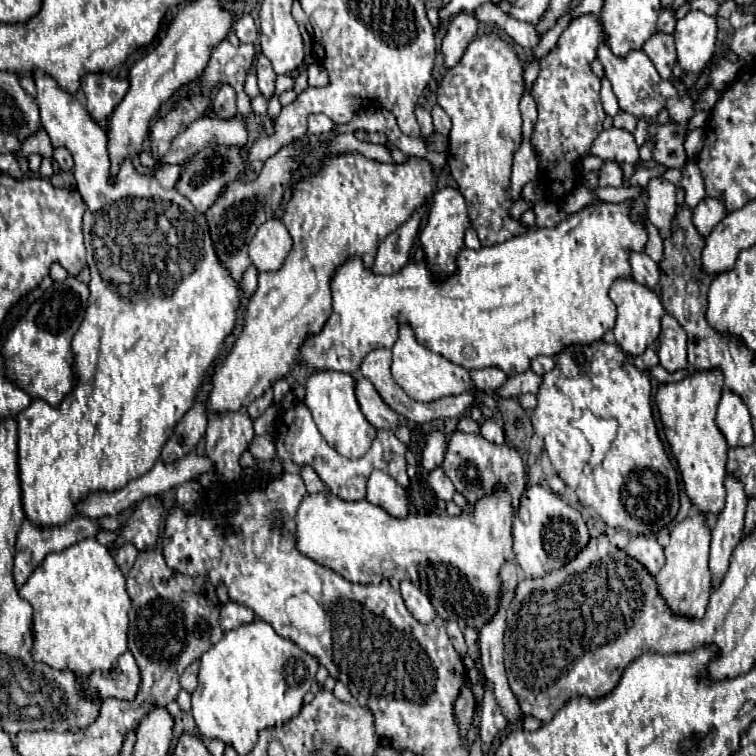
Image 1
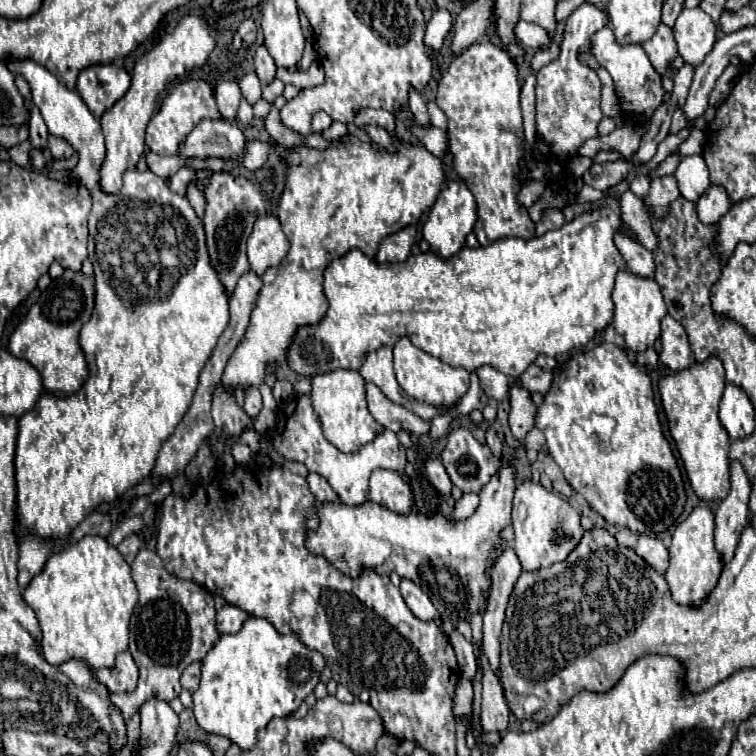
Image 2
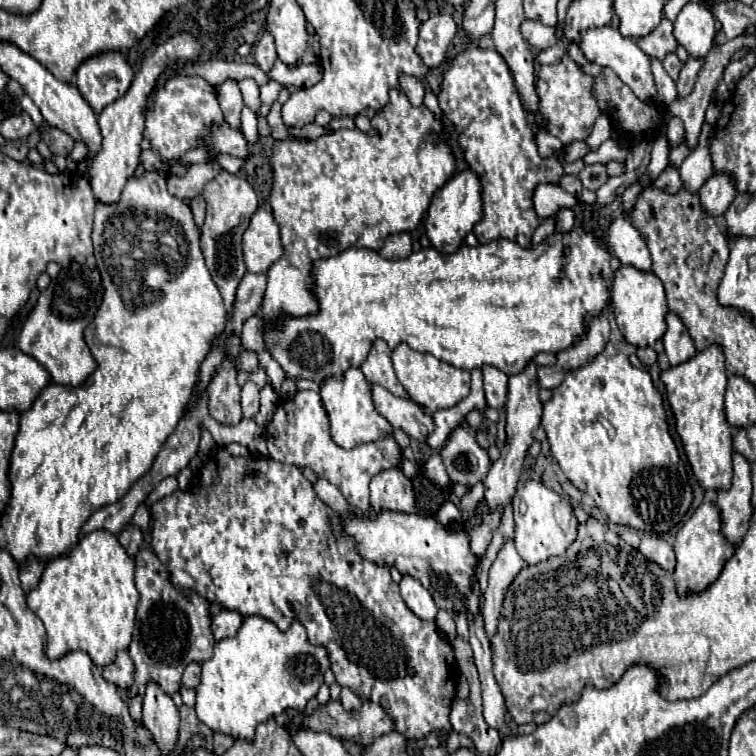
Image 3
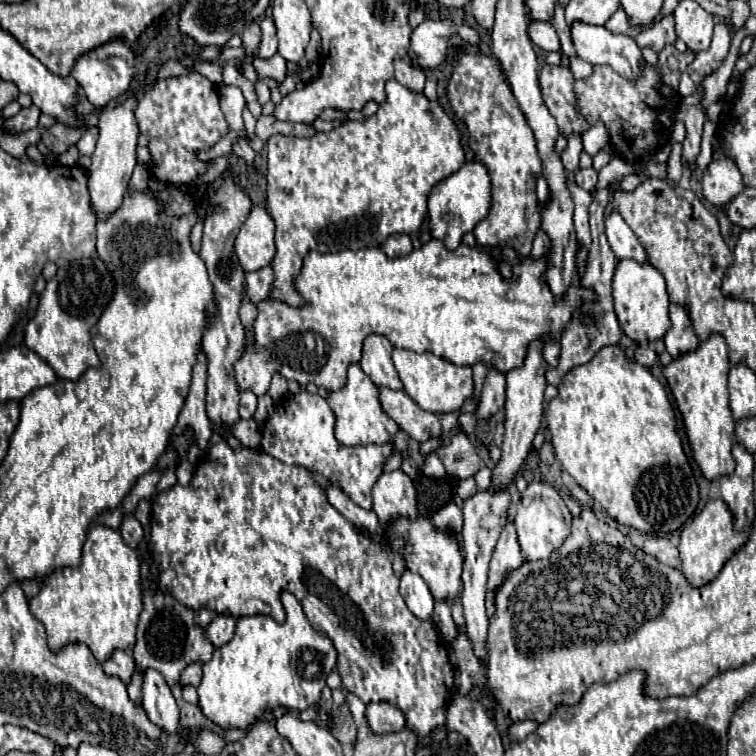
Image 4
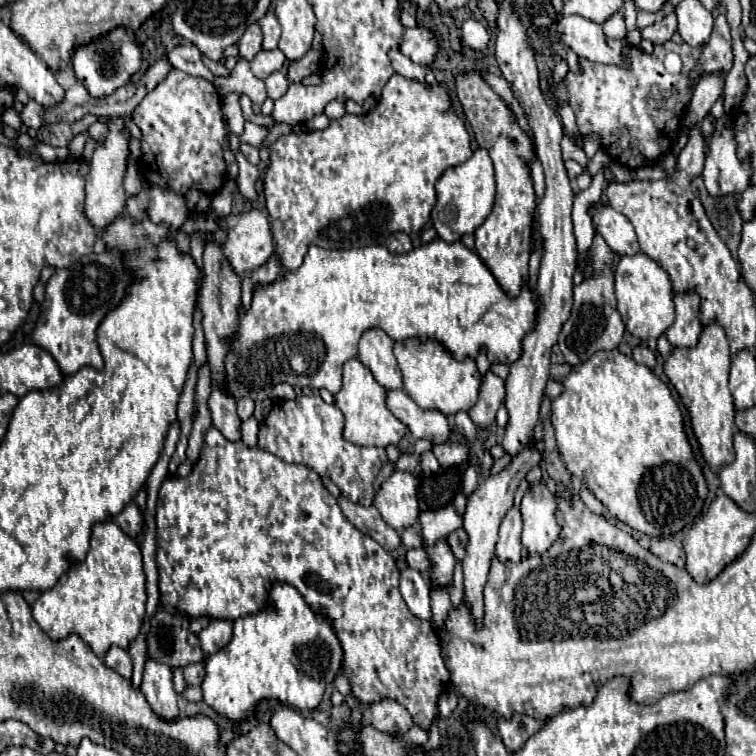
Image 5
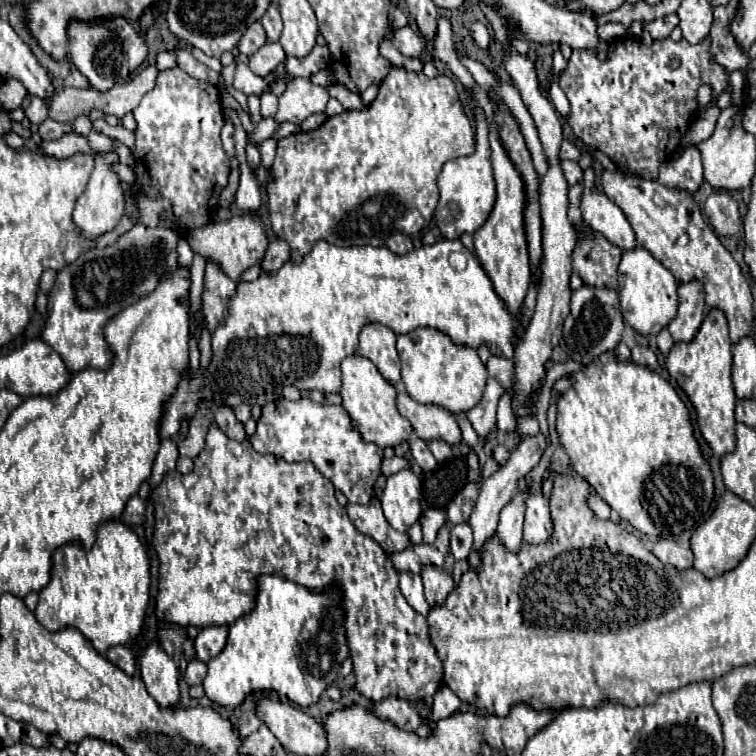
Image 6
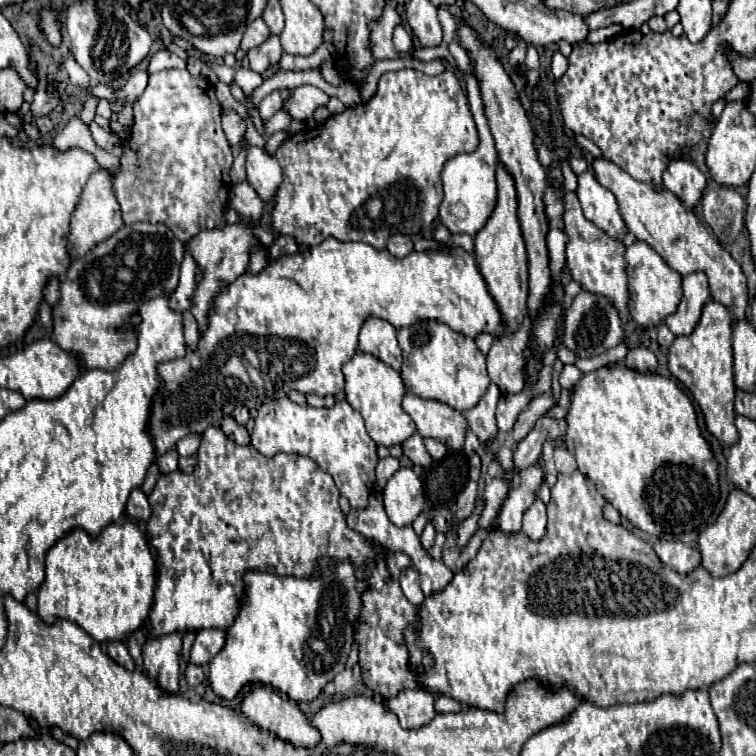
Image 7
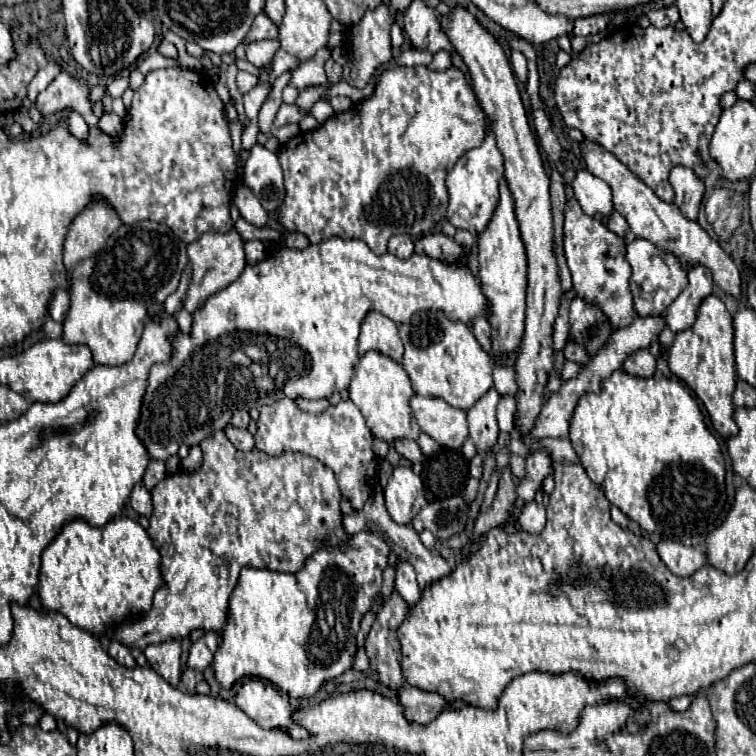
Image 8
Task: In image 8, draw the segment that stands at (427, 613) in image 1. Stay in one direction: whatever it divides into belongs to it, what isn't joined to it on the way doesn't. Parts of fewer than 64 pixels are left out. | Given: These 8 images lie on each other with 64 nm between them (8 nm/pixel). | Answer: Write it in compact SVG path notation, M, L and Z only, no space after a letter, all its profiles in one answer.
M400 562L396 564L396 580L394 580L394 590L398 596L408 604L414 606L420 600L420 588L416 582L416 572L410 562Z

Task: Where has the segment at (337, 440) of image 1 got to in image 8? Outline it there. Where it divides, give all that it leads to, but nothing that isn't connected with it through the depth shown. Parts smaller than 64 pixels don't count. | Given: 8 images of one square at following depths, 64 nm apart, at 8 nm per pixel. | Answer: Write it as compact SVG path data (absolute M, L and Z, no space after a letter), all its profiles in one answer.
M376 350L366 352L356 366L356 372L348 390L350 390L350 400L360 408L374 436L386 442L392 442L394 438L416 440L420 436L420 426L410 410L410 398L414 396L412 382L406 370L402 368L402 364L398 364L390 356L384 356L382 352L376 352Z

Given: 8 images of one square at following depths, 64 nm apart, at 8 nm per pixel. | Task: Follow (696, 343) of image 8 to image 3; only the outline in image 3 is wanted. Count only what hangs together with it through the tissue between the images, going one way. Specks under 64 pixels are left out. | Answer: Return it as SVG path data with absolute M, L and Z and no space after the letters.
M718 344L696 352L690 360L670 366L662 372L668 402L676 418L676 430L682 438L688 462L696 480L704 490L728 490L732 482L732 426L724 416L724 392L728 372L724 366L724 352Z

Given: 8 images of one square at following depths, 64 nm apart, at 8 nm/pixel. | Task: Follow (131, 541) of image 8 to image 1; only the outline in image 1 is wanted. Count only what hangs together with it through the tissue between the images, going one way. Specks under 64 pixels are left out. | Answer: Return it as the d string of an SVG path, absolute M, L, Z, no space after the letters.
M86 538L62 552L48 554L20 588L20 596L34 608L34 660L56 670L72 670L78 676L88 676L94 670L112 670L118 654L128 650L128 612L132 600L126 590L126 576L114 560L114 554L96 538Z

